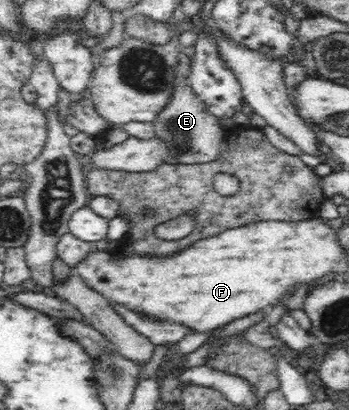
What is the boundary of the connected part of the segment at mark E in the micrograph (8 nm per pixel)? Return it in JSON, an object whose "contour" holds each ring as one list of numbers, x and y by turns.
{"contour":[[179,62,174,95,171,101,151,122,153,137,163,143,172,161,176,163,206,163,218,158,219,145,225,136,218,117,207,111,205,102,194,92,187,79,186,68]]}

